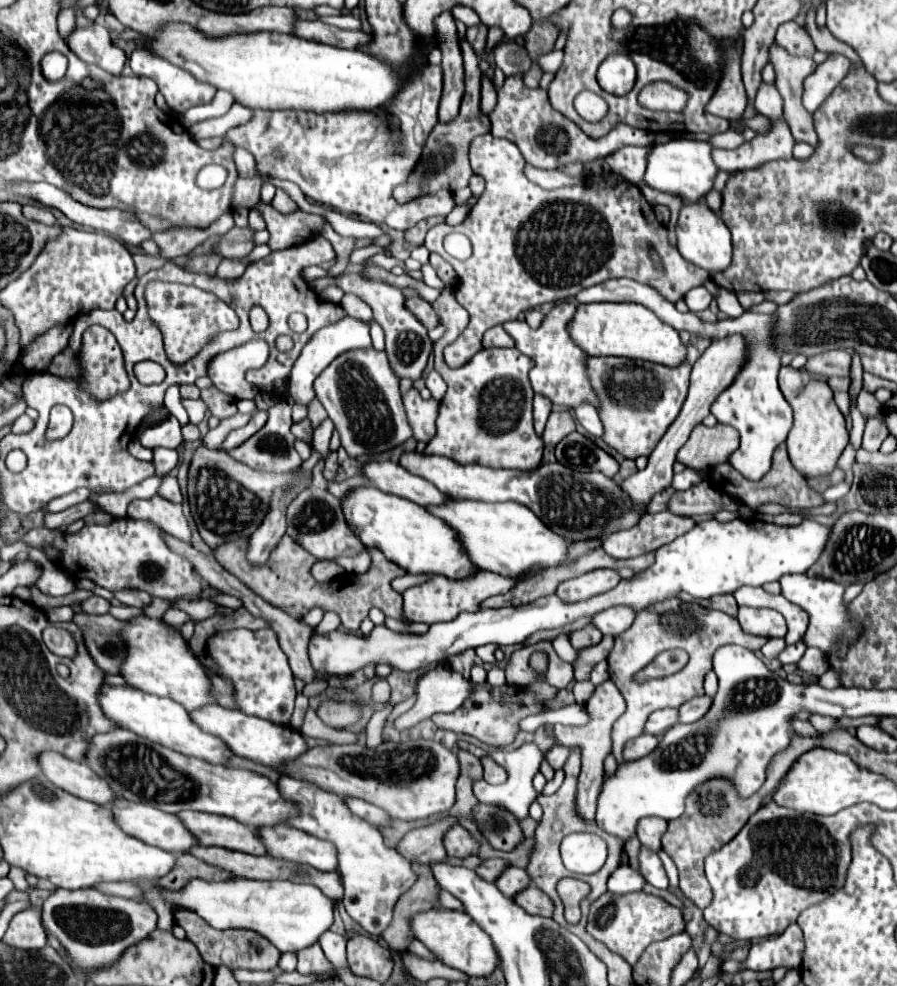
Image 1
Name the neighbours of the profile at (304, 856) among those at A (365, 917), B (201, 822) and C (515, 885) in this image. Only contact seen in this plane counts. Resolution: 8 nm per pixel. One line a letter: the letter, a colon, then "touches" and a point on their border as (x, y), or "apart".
A: touches (317, 838)
B: touches (260, 840)
C: apart

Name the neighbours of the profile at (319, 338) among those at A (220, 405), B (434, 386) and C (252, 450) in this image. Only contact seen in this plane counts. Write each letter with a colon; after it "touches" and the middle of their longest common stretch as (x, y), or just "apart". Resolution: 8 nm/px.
A: apart
B: apart
C: touches (292, 396)

